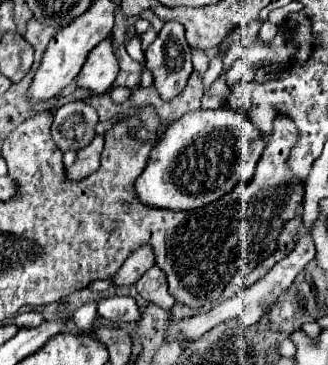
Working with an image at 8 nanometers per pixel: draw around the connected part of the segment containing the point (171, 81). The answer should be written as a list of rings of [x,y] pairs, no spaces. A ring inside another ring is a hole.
[[[167,21],[157,39],[145,51],[145,67],[155,77],[161,99],[179,95],[193,71],[191,47],[185,41],[185,29],[177,21]]]

